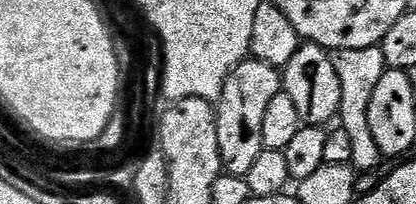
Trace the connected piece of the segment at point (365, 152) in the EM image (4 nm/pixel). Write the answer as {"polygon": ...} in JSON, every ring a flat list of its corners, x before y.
{"polygon":[[380,45,367,49,343,49,332,52,332,56,341,86,339,127,347,131,351,141,352,166,358,172,373,171,383,162,383,156,379,145,375,145,375,136,371,134,371,121,367,121,367,109,371,109,371,93,375,93,375,85,379,85,387,70,383,49]]}

